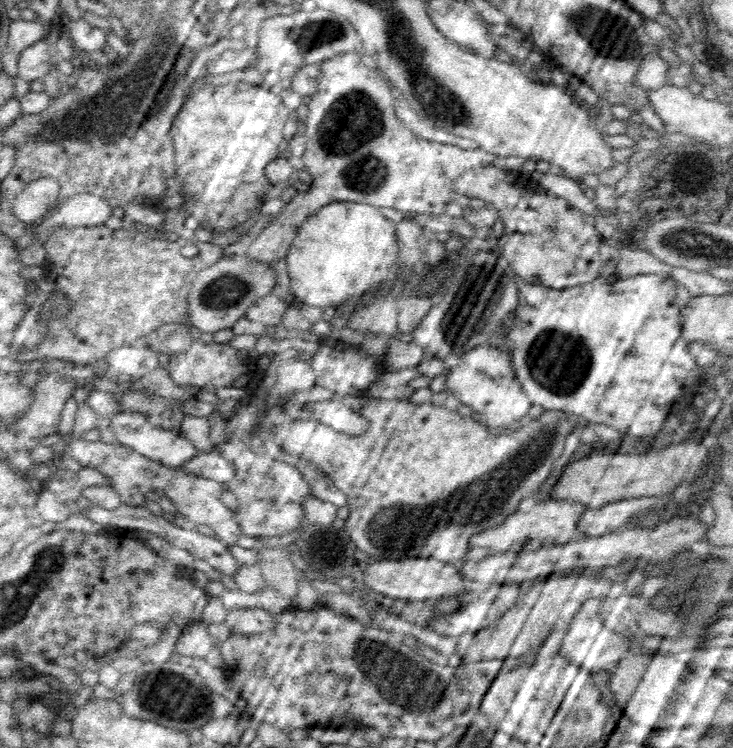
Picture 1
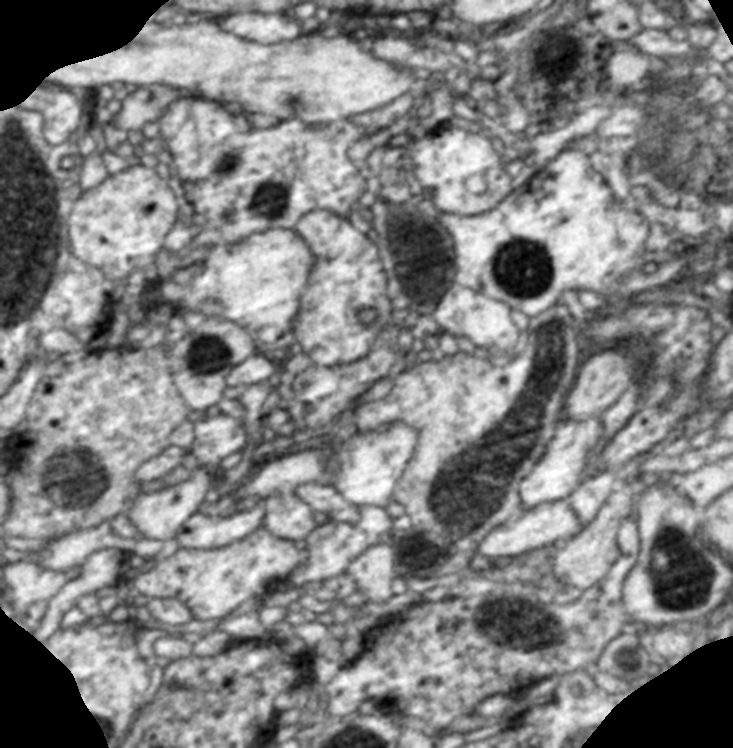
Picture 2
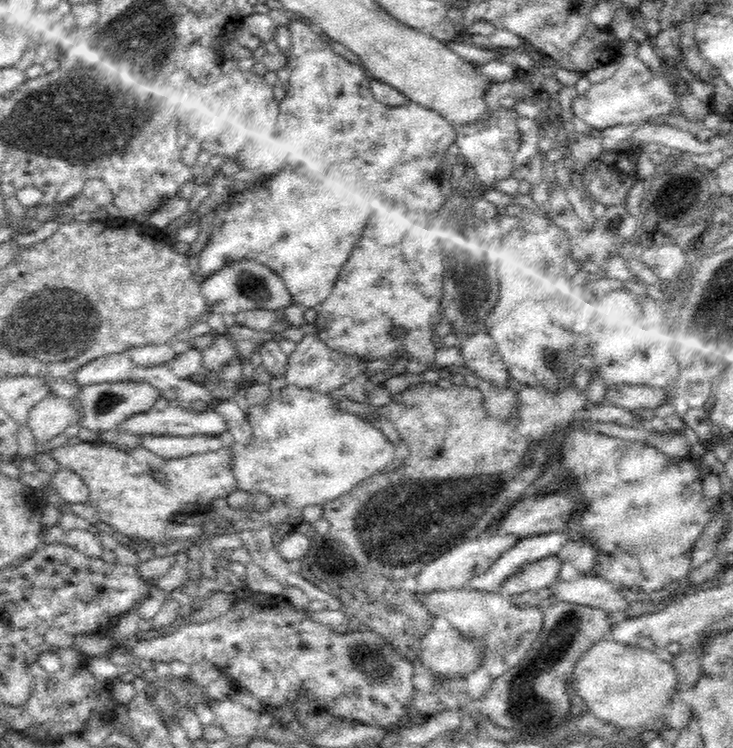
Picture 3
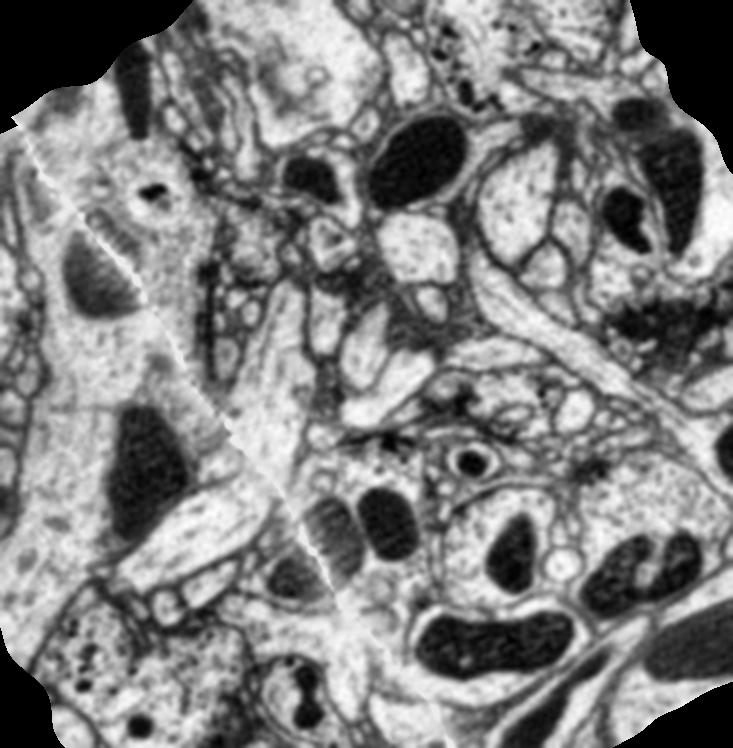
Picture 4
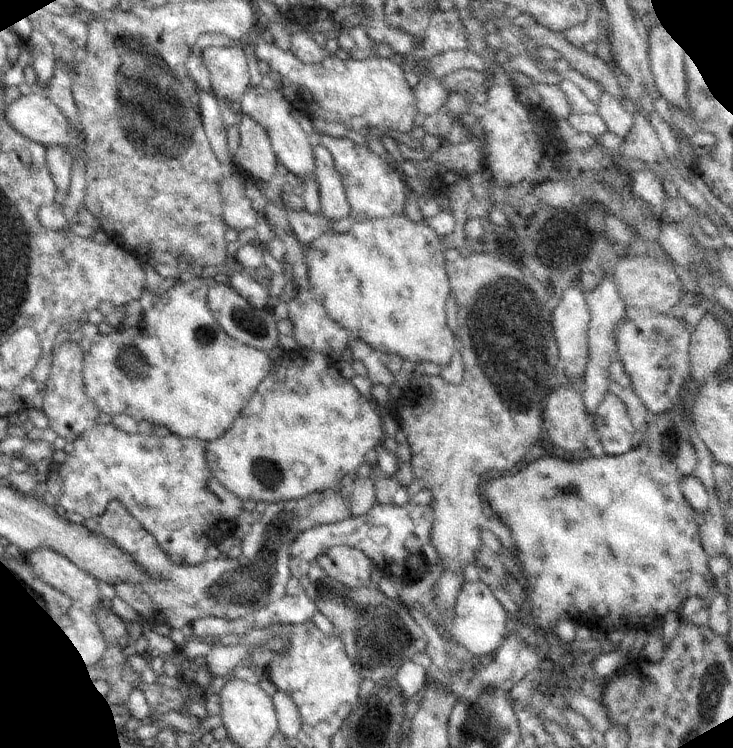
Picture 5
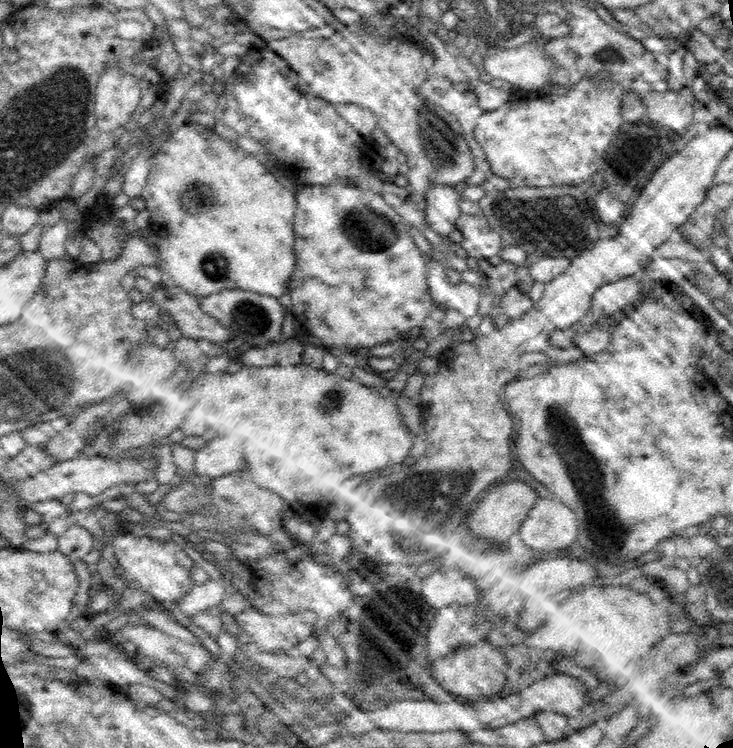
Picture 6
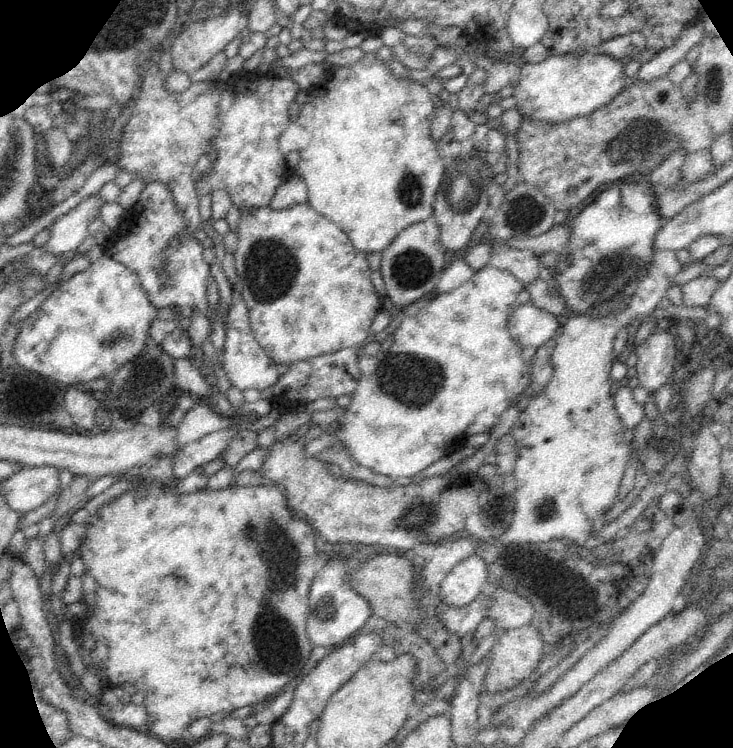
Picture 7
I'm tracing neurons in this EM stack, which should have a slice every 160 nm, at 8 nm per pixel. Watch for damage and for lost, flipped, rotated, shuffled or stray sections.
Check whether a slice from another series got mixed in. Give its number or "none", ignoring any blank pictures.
4

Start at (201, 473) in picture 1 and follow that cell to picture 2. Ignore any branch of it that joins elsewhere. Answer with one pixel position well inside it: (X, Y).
(288, 516)

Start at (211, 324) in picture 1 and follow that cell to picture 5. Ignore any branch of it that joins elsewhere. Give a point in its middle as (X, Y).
(236, 316)

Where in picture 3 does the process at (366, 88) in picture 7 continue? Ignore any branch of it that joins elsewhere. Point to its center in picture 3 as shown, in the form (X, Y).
(305, 232)

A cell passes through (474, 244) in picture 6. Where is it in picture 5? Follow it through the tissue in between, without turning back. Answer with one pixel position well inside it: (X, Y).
(350, 567)

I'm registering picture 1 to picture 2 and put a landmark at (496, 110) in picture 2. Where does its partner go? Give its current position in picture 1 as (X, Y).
(607, 204)

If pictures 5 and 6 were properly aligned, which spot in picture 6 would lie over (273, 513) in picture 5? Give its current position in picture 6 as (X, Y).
(407, 209)

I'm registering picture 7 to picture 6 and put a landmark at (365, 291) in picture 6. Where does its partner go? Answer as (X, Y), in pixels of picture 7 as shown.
(310, 320)

